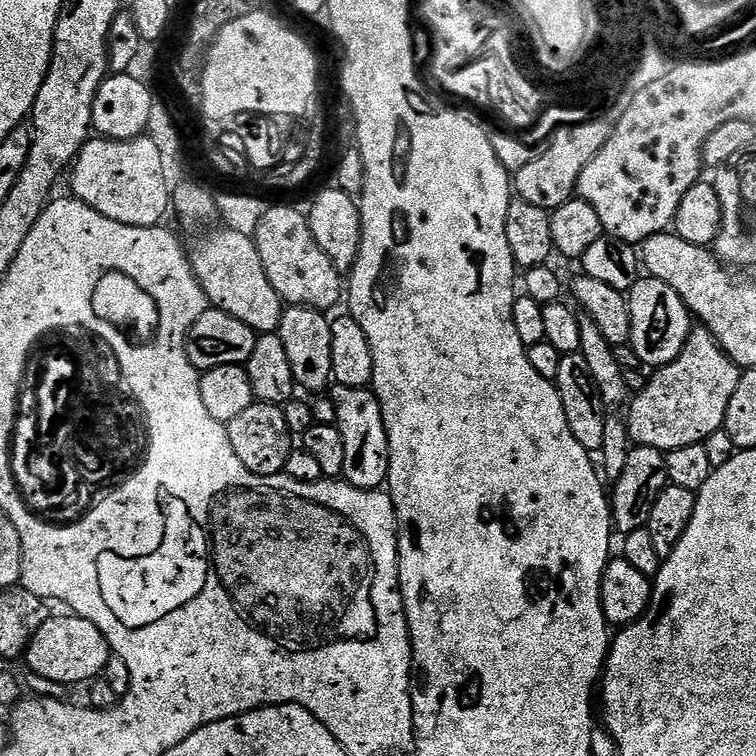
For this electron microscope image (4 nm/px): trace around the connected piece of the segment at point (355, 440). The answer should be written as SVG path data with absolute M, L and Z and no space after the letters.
M333 387L330 399L336 407L336 427L346 446L346 466L343 479L356 488L379 489L388 479L388 435L382 418L380 403L371 387Z

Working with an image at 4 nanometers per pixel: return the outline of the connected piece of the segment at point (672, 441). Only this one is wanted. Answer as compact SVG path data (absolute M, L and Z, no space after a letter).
M703 326L693 327L682 354L666 367L655 369L647 377L645 388L631 397L626 423L633 445L650 446L667 454L682 446L704 443L715 431L723 429L726 410L730 406L730 398L734 398L734 390L738 390L741 375L740 365L720 349L720 343L712 337L710 330Z

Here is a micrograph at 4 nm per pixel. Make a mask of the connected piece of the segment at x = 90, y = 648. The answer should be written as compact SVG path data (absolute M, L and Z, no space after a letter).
M67 614L68 616L49 615L46 622L42 622L38 634L34 634L34 638L30 642L26 653L26 661L28 660L28 668L36 676L41 676L44 680L49 680L52 684L84 684L87 680L92 680L103 673L104 667L108 665L110 659L110 649L108 639L102 634L102 630L98 630L98 626L94 626L92 620L87 620L75 614Z

